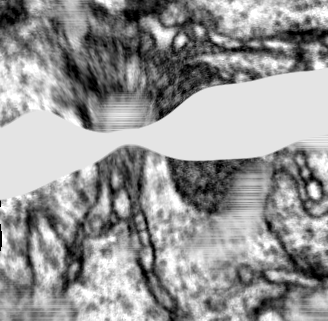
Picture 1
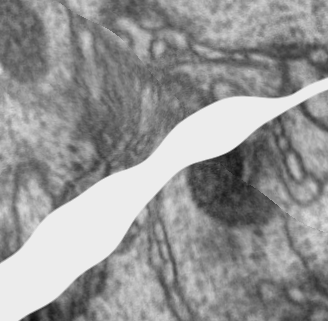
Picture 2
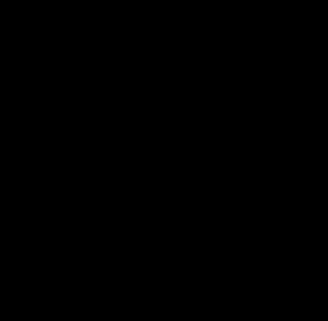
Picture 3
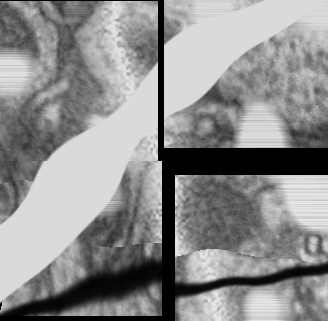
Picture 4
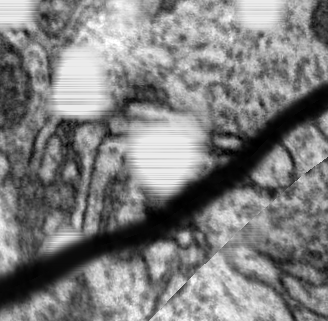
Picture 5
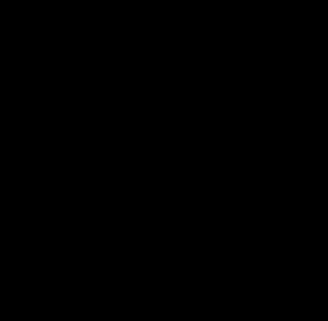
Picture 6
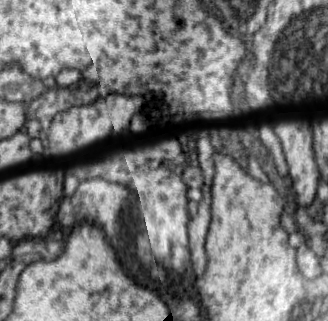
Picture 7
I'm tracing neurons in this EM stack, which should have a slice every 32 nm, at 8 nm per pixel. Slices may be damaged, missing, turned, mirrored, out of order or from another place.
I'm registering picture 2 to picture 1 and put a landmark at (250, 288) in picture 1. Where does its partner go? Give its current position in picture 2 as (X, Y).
(272, 306)

